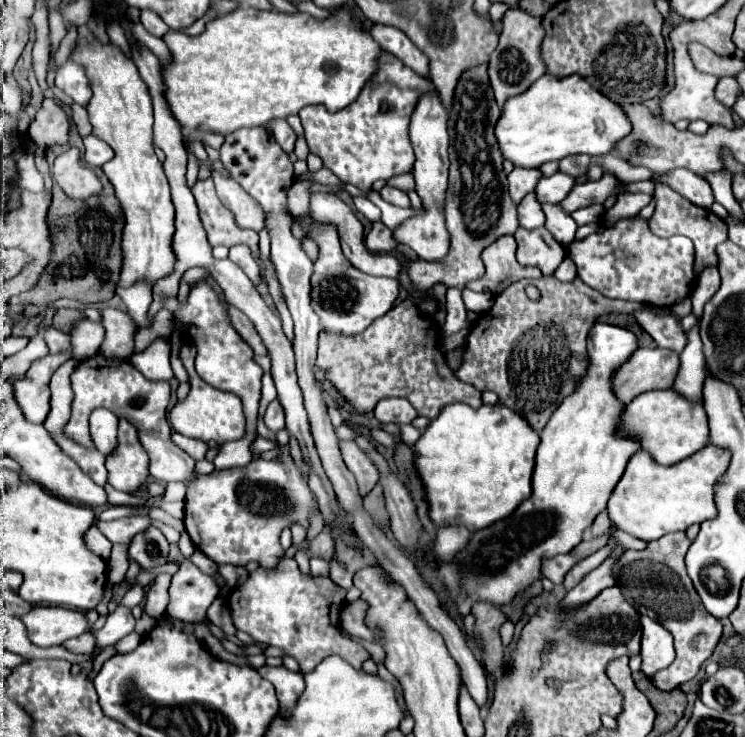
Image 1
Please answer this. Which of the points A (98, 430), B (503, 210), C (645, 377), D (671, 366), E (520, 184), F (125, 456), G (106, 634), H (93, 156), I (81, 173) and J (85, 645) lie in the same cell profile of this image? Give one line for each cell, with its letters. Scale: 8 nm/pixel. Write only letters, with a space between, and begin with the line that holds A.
A
B
C D
E
F
G
H
I
J

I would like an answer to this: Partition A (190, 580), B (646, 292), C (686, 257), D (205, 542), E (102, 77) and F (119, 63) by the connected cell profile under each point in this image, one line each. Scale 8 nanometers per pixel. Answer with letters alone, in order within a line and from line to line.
A
B C
D
E F

